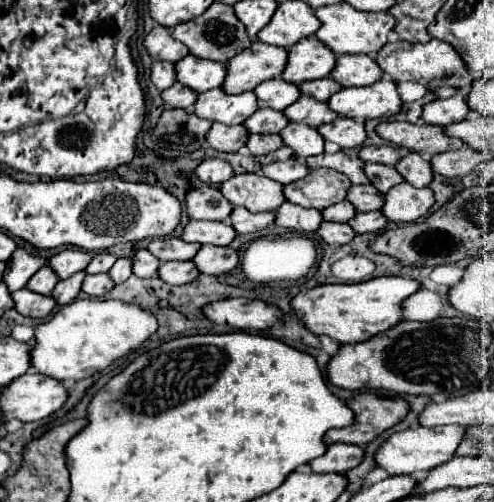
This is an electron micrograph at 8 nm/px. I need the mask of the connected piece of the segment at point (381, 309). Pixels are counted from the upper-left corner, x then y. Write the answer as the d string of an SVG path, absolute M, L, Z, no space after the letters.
M383 276L359 284L327 284L315 286L293 298L293 308L303 314L303 324L317 336L331 336L341 344L365 342L387 332L403 320L403 302L413 296L421 284L411 278Z

